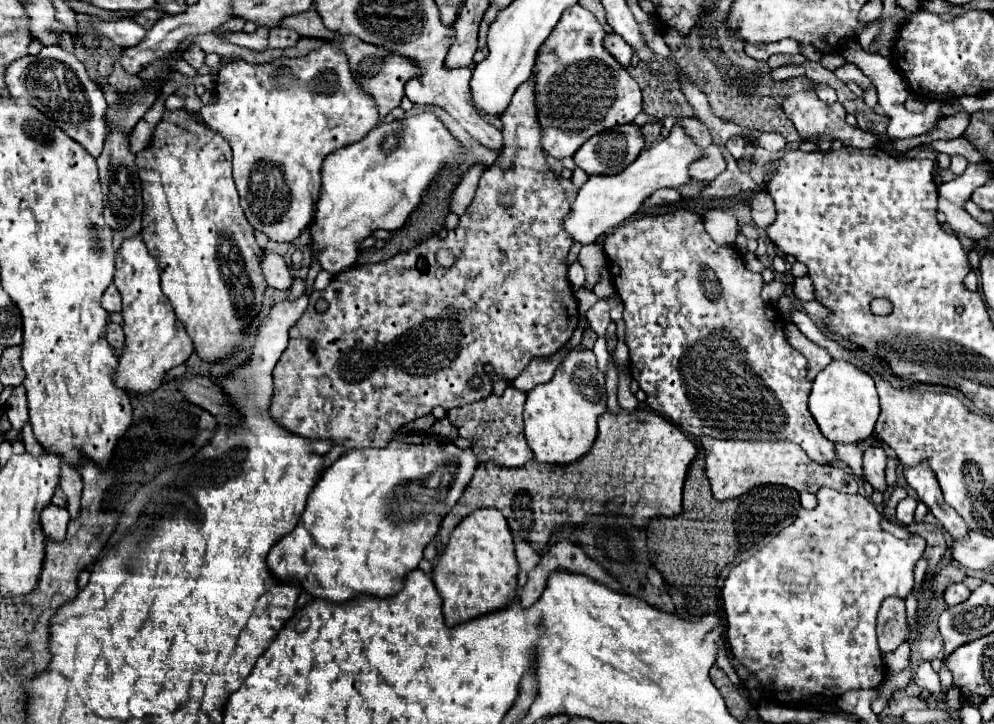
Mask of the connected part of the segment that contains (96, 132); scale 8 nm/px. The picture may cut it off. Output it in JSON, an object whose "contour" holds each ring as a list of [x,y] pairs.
{"contour":[[[45,46],[39,56],[23,56],[9,64],[5,70],[5,84],[15,98],[25,98],[39,108],[39,112],[51,116],[67,136],[79,142],[93,158],[99,158],[107,136],[107,102],[99,86],[87,76],[85,66],[73,54],[65,52],[61,46]]]}

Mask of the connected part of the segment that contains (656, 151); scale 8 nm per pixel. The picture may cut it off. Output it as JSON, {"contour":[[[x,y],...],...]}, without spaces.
{"contour":[[[675,126],[669,138],[655,142],[653,146],[643,150],[639,158],[633,164],[629,164],[623,172],[611,174],[611,176],[589,176],[589,180],[577,192],[577,198],[571,204],[571,212],[563,220],[565,232],[571,236],[573,242],[579,242],[581,246],[597,242],[609,230],[613,230],[615,226],[625,222],[629,216],[639,212],[641,202],[647,196],[651,196],[651,192],[659,188],[679,188],[685,182],[689,182],[687,168],[701,154],[703,154],[703,148],[697,146],[685,134],[683,128]]]}

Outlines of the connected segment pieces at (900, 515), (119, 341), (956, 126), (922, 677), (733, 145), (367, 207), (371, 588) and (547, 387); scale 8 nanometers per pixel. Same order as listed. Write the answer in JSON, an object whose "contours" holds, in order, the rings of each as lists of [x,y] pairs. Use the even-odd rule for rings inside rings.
{"contours":[[[[905,498],[905,500],[901,500],[899,502],[899,506],[897,506],[897,520],[901,522],[901,524],[911,524],[913,522],[913,514],[915,514],[915,506],[917,506],[917,502],[913,500],[913,498]]],[[[109,322],[107,328],[105,328],[105,336],[107,336],[107,342],[111,344],[111,348],[115,348],[115,350],[123,350],[125,334],[123,334],[123,328],[121,328],[119,324]]],[[[965,112],[943,118],[937,122],[937,126],[933,126],[933,140],[959,138],[963,134],[963,130],[967,128],[967,124],[969,124],[969,114],[965,114]]],[[[923,662],[917,666],[915,674],[913,674],[913,682],[923,688],[925,692],[931,692],[931,694],[937,694],[941,690],[941,682],[939,682],[939,676],[937,672],[931,668],[929,662]]],[[[741,136],[729,138],[729,140],[727,140],[727,150],[729,150],[729,154],[731,154],[735,160],[743,158],[743,156],[745,156],[745,142],[743,142],[743,138],[741,138]]],[[[431,112],[375,126],[363,140],[333,152],[329,158],[325,158],[321,168],[321,192],[313,224],[309,228],[311,230],[309,246],[313,248],[313,254],[317,256],[321,268],[327,270],[329,274],[339,274],[345,268],[351,268],[351,264],[355,264],[361,242],[369,234],[373,234],[375,230],[399,230],[407,222],[409,214],[419,206],[421,196],[431,186],[433,178],[445,168],[459,166],[461,154],[457,140]],[[383,142],[391,142],[389,152],[381,148]]],[[[407,434],[387,448],[349,450],[327,468],[307,496],[305,510],[295,530],[279,540],[267,556],[267,566],[279,582],[291,580],[311,596],[343,604],[355,596],[387,598],[403,588],[403,578],[417,568],[425,546],[433,540],[445,514],[463,496],[477,468],[471,450],[459,450],[430,434]]],[[[573,350],[567,360],[555,370],[555,376],[547,384],[535,386],[527,392],[525,402],[525,438],[537,462],[543,464],[571,464],[581,460],[587,454],[587,448],[593,446],[597,438],[597,420],[607,410],[607,394],[605,394],[605,376],[597,368],[595,354],[591,350]]]]}

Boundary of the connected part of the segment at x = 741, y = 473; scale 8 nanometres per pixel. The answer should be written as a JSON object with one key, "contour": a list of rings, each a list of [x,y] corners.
{"contour":[[[701,436],[701,446],[705,450],[705,474],[711,482],[711,492],[715,500],[731,500],[749,492],[755,486],[781,484],[797,492],[817,494],[821,486],[829,486],[839,492],[855,494],[857,480],[853,474],[845,474],[841,468],[815,464],[795,442],[791,440],[717,440],[711,436]]]}

